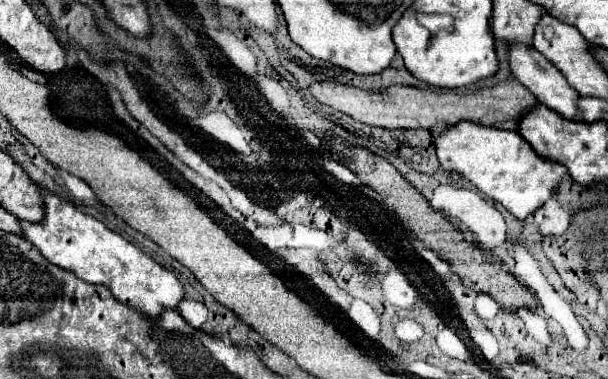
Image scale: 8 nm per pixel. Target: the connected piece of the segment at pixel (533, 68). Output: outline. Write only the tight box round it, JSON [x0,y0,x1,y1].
[509,47,581,119]

